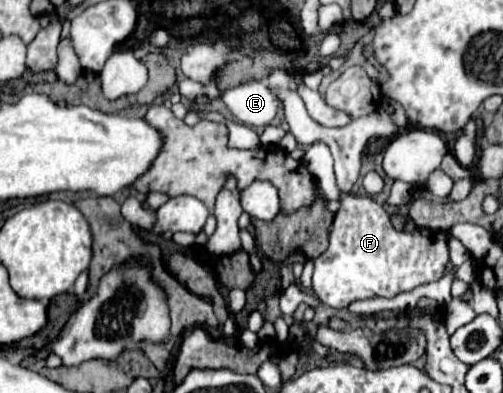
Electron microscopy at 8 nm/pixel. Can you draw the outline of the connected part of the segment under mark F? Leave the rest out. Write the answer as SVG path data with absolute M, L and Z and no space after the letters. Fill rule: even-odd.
M349 191L341 193L339 203L341 207L335 213L335 221L329 233L329 247L323 255L315 259L315 271L313 271L313 291L323 305L333 309L345 309L353 301L361 301L361 299L395 297L419 285L439 281L443 275L447 275L449 237L445 231L419 229L419 227L415 231L397 231L391 225L391 215L385 211L383 205L379 205L371 197L351 195Z

